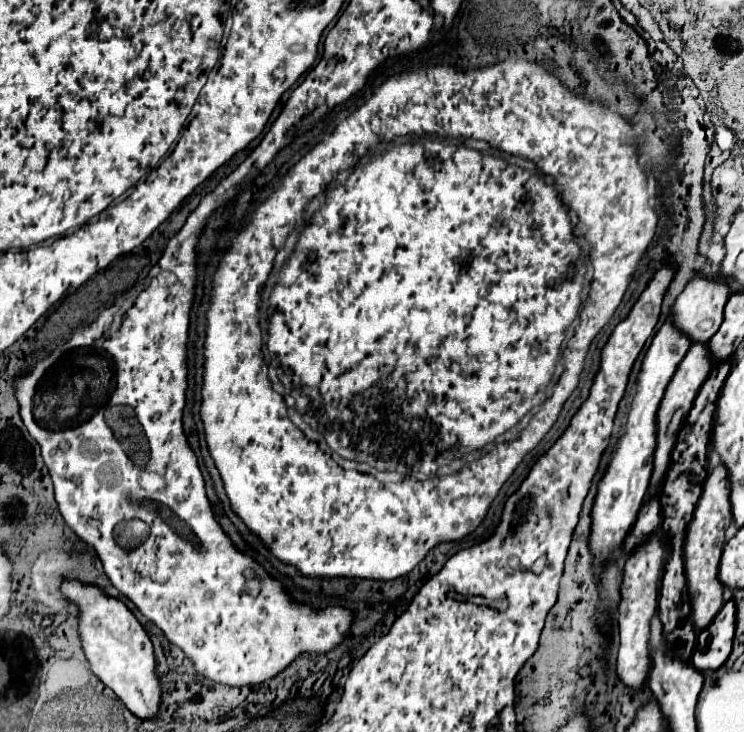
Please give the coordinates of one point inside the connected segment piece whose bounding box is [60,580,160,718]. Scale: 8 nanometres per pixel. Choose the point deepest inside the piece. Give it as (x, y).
(119, 652)

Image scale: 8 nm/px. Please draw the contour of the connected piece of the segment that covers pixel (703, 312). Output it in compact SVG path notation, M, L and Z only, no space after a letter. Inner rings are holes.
M694 278L688 282L684 292L678 296L678 300L672 306L672 320L674 328L680 330L684 336L690 338L692 344L708 342L722 324L722 312L728 302L728 286L720 280L708 280L708 278Z

